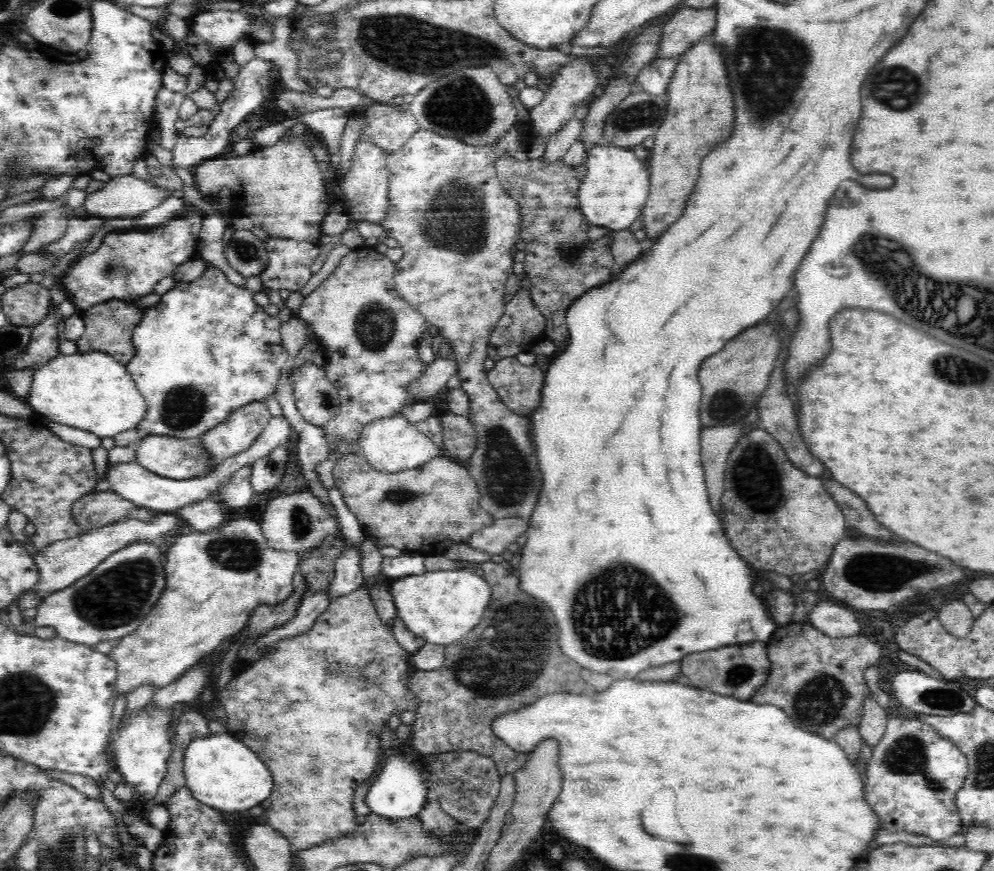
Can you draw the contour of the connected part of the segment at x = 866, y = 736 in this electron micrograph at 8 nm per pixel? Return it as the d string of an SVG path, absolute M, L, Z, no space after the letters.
M870 696L864 700L862 719L858 724L859 733L861 734L863 742L868 746L876 746L887 727L888 713L878 705L876 700Z

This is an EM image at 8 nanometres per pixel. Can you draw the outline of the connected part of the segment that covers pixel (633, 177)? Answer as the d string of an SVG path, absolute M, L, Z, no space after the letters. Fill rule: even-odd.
M598 145L587 149L584 160L585 175L579 186L581 210L588 222L605 227L609 232L628 229L635 220L640 219L642 209L649 195L649 169L640 161L631 148Z

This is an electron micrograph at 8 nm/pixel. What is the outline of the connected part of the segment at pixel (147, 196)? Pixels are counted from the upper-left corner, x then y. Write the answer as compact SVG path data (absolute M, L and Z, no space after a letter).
M136 176L111 177L104 187L86 196L83 204L89 216L106 218L138 217L162 203L169 194L166 188L153 188Z

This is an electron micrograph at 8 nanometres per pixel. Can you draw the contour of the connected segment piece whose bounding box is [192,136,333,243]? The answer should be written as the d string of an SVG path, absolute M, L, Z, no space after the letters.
M302 136L290 138L290 142L279 140L274 146L260 147L244 156L221 155L216 160L205 159L192 169L192 174L195 187L203 196L218 193L221 188L232 190L244 215L270 236L318 243L322 235L321 222L330 208L329 198L333 193L326 188L322 172L316 168L314 154L304 146Z

